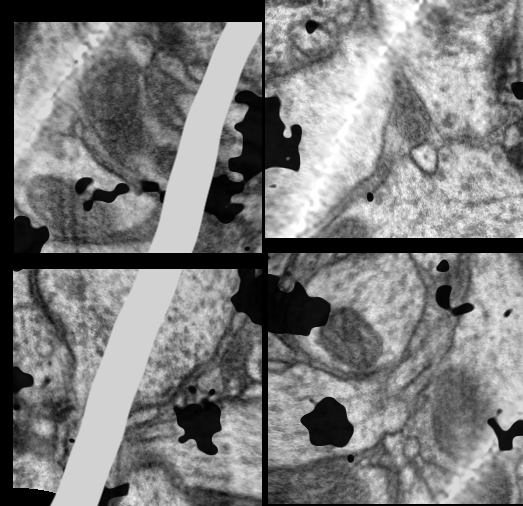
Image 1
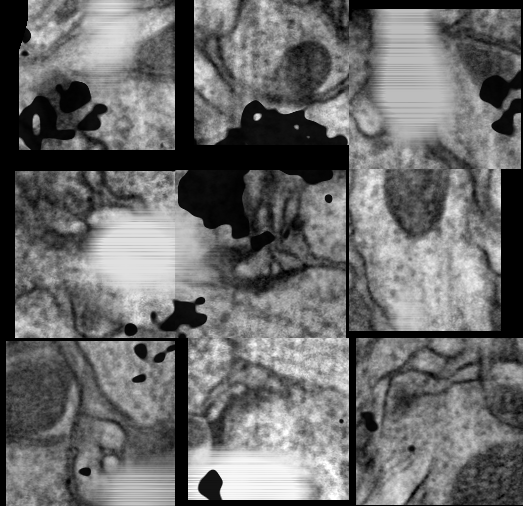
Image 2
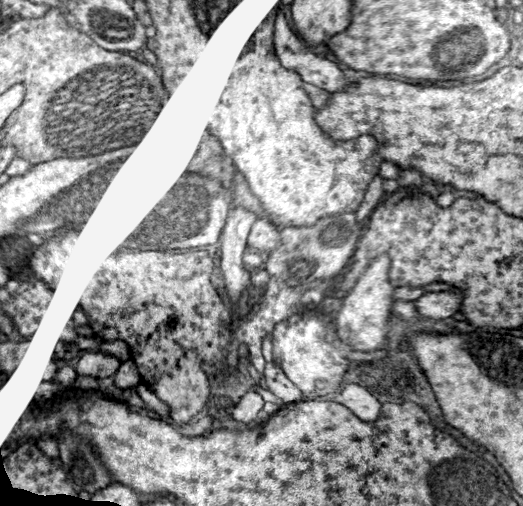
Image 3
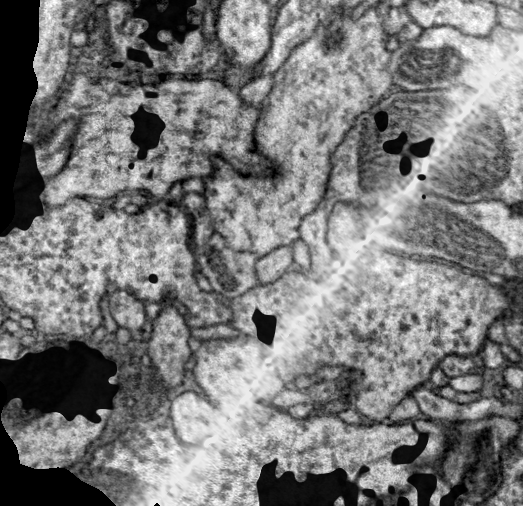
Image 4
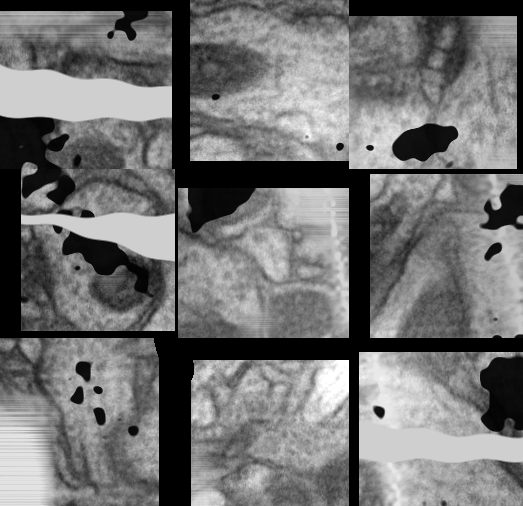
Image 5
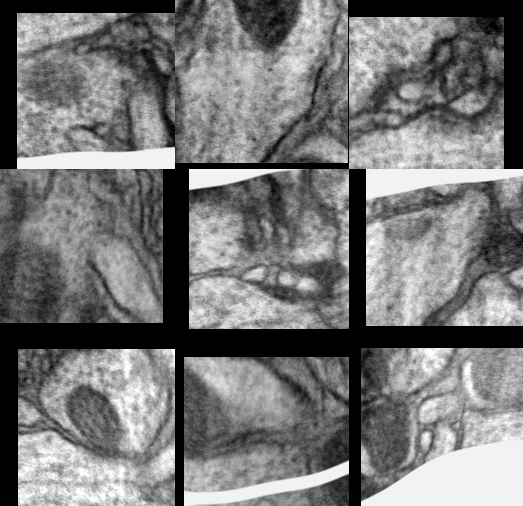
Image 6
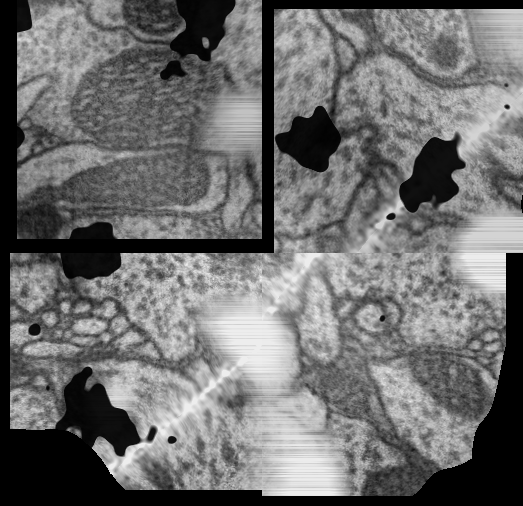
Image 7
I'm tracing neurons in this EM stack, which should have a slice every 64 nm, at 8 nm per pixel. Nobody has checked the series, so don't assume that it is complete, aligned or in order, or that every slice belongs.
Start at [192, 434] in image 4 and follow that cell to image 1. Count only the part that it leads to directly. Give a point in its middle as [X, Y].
[427, 160]

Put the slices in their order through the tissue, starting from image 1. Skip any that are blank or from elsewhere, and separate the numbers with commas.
1, 5, 6, 2, 3, 7, 4

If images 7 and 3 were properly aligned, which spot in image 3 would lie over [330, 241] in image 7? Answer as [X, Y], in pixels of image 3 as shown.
[341, 231]

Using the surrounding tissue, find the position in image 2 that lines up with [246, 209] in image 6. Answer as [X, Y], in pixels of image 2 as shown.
[297, 189]

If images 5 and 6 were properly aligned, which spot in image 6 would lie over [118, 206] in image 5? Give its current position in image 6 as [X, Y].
[141, 420]

